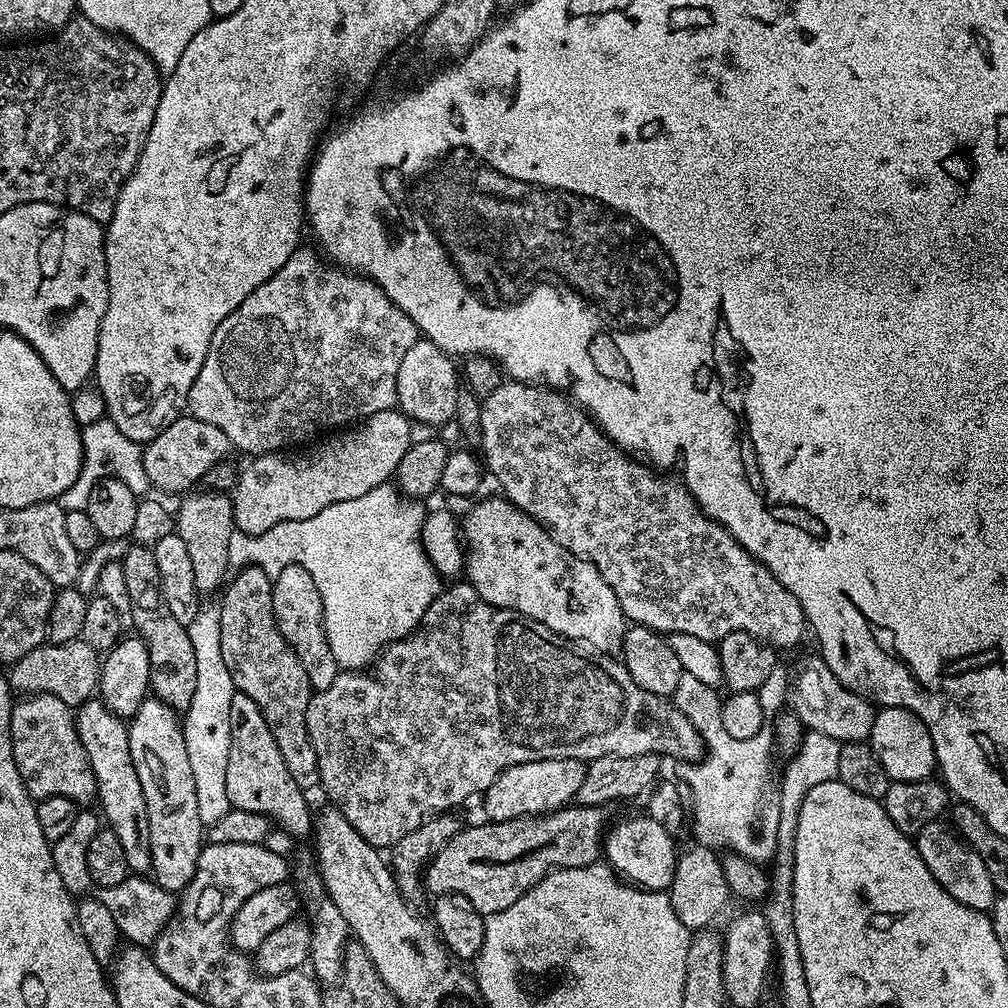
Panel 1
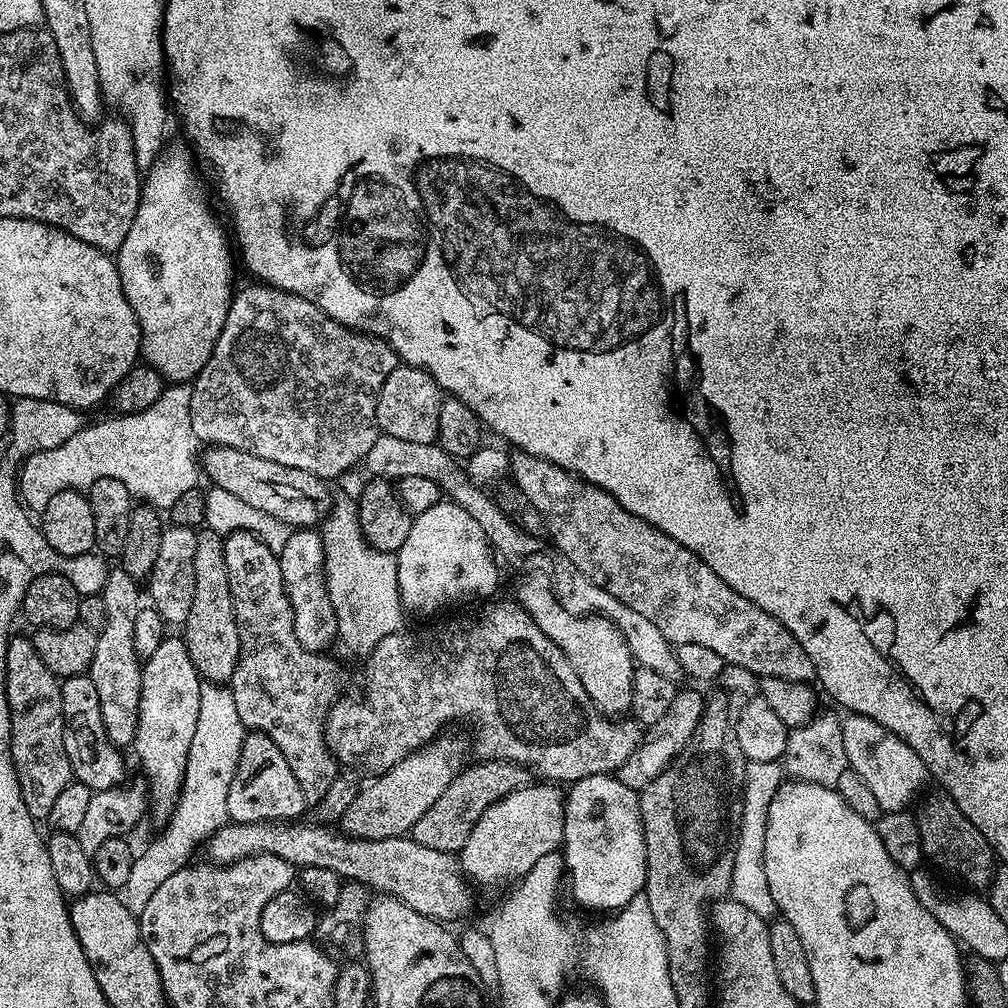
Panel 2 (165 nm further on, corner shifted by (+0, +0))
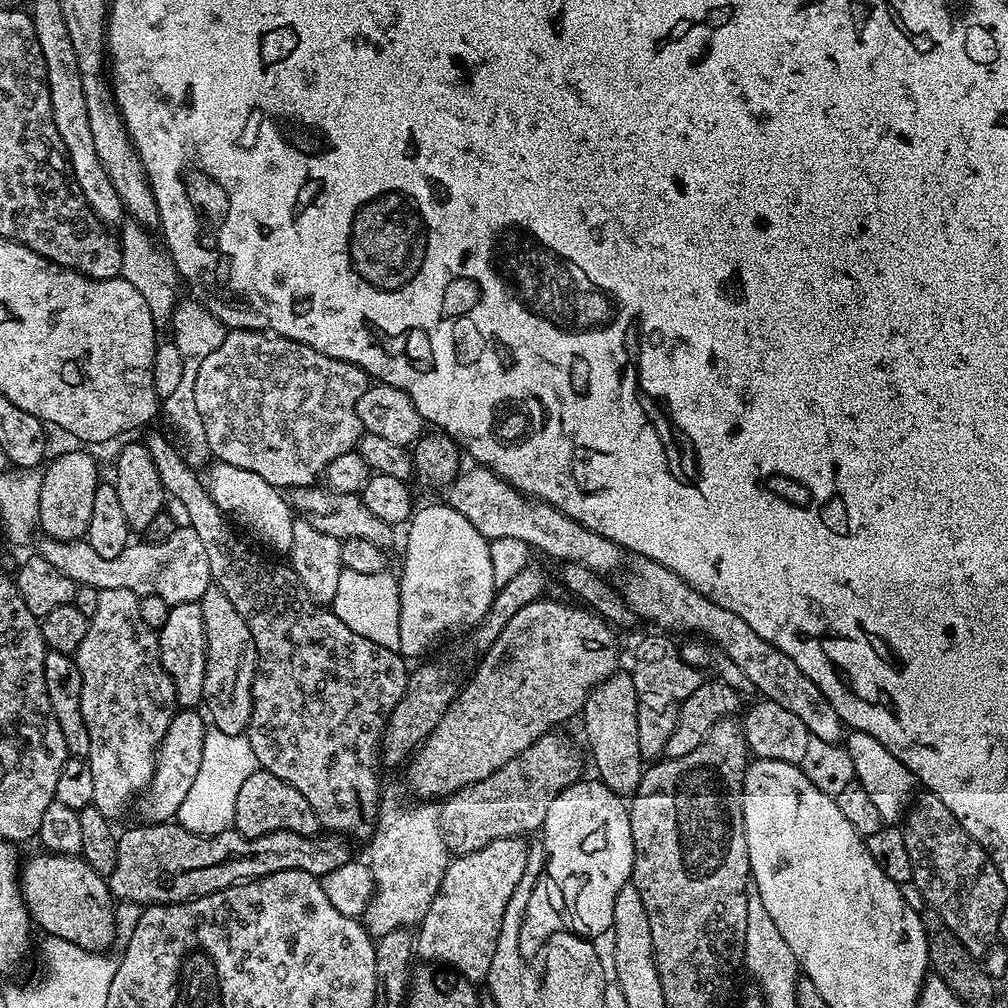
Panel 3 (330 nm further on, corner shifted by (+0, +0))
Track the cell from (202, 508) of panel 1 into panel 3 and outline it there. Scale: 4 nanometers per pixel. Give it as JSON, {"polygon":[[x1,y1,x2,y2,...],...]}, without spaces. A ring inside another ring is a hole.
{"polygon":[[208,588,198,603,206,630,203,707,208,707,211,727,222,730,222,734,245,735,252,713,252,687,256,673,256,647,250,626,242,622,242,614,234,610,234,602,230,602,220,588]]}

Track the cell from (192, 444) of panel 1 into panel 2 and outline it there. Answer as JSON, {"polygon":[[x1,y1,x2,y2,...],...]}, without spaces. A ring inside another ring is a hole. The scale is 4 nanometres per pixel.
{"polygon":[[208,446,202,452,202,472,212,479,211,483,222,490,230,490,241,502,255,506,278,518,293,529,312,528,319,525,332,511,334,496,328,493,329,485,320,477,310,474,310,470,298,470,294,466,281,466,270,462,270,458,258,458,246,450,230,446]]}

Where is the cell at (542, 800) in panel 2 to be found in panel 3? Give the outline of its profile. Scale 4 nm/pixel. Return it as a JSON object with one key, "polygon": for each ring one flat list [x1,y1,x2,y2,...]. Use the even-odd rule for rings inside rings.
{"polygon":[[518,836,498,838,490,846,449,863,434,902,430,902,426,918,418,925,420,933,414,936,414,952,421,961,447,966,473,982,487,981,506,902,510,902,514,886,526,871,528,845,527,839]]}

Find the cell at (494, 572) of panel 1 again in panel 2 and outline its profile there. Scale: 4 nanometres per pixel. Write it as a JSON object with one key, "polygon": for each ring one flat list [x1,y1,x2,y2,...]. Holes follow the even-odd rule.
{"polygon":[[547,575,526,577,517,586,514,600,526,614,530,614,538,630,542,630,542,634,549,636,566,654,570,666,574,666,574,674,582,678,582,686,586,686,586,694,590,694,594,706,609,718,623,717,632,707,632,687,637,665,626,639,615,625,604,616,570,614,570,610,563,608,556,600]]}

